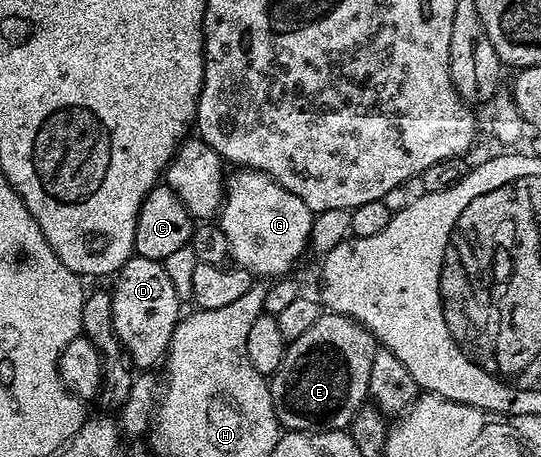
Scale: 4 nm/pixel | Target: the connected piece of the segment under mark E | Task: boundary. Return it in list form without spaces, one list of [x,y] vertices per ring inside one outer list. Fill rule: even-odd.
[[[329,312],[321,315],[318,323],[310,327],[310,331],[287,342],[282,363],[278,363],[278,371],[270,377],[274,415],[281,426],[298,433],[314,433],[326,429],[347,430],[355,413],[369,398],[370,367],[374,363],[377,348],[376,338],[363,325],[340,313]]]

